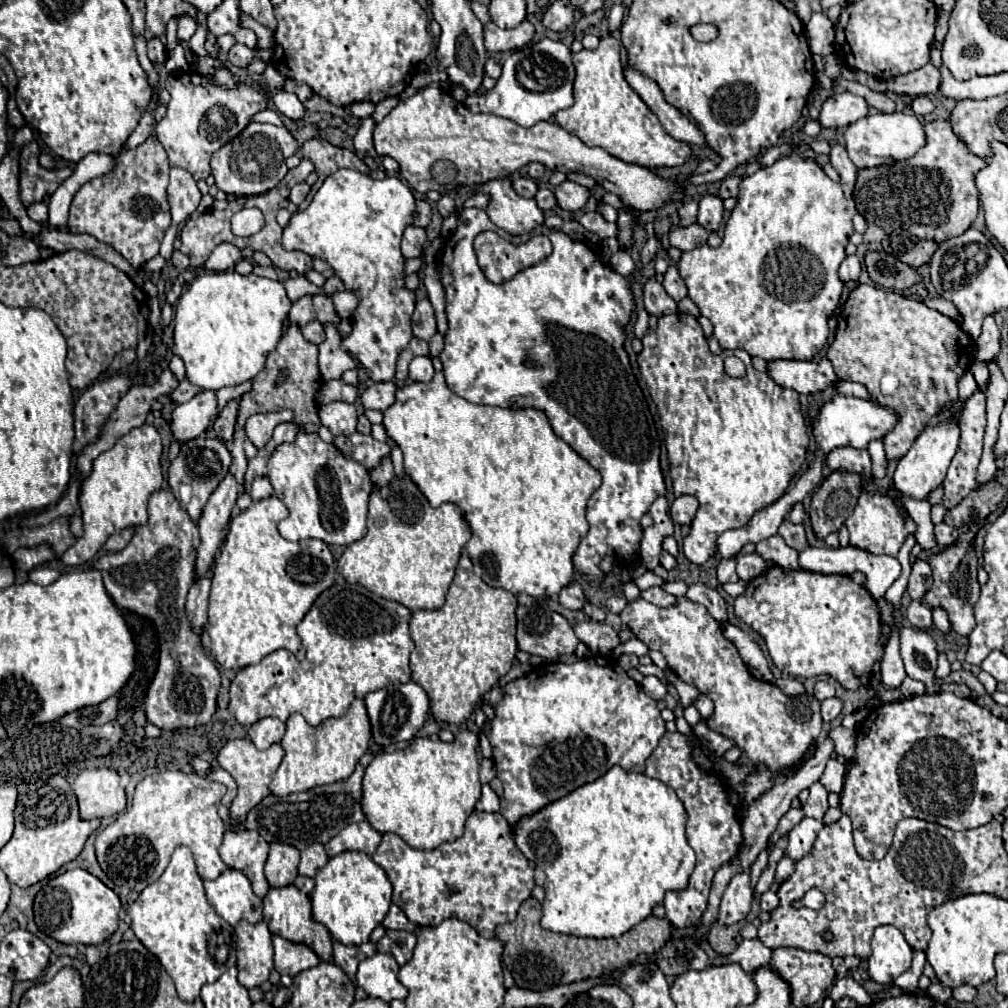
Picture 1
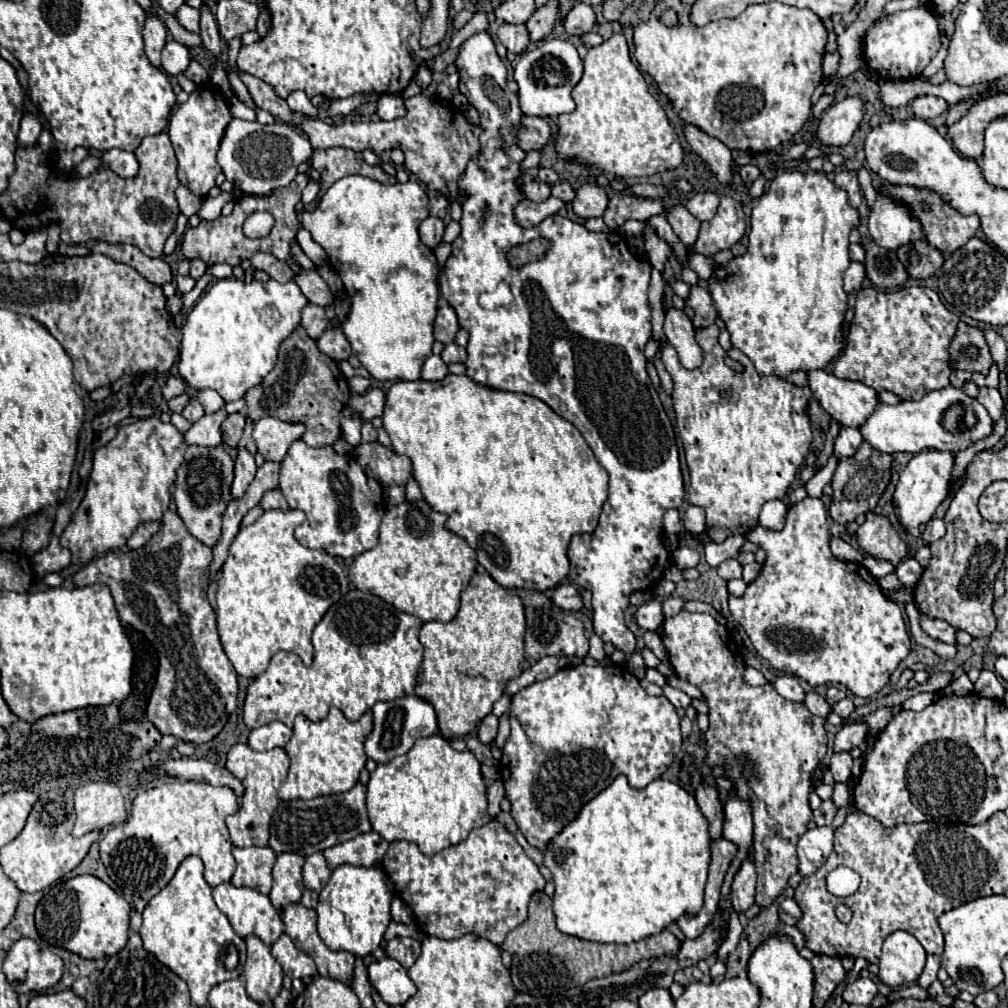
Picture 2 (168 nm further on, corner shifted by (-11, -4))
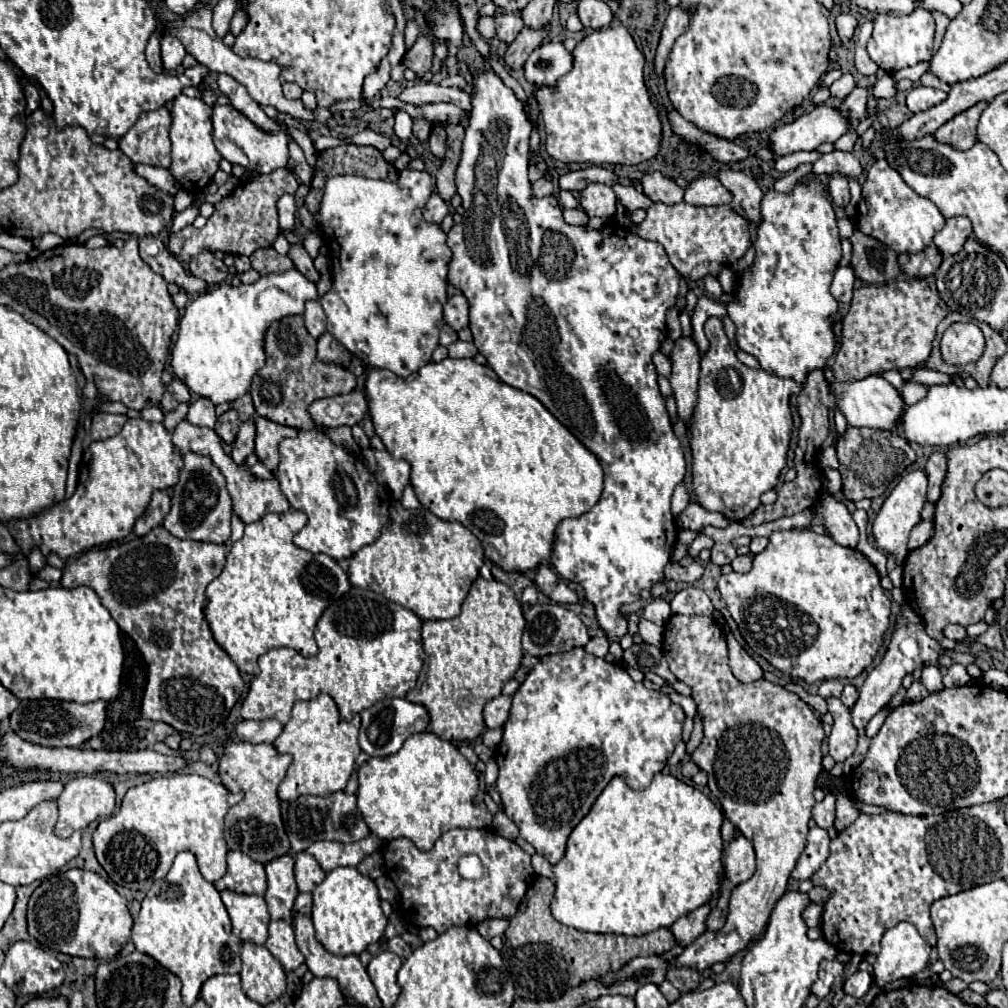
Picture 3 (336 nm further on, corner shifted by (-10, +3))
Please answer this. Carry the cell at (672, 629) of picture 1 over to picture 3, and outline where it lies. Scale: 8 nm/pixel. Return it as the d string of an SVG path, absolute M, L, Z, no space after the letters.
M672 615L664 627L662 651L670 665L670 671L692 689L692 699L696 701L698 715L702 717L704 737L692 753L692 763L696 763L700 771L708 775L708 789L720 801L726 819L734 823L734 827L738 827L738 831L748 837L756 849L756 871L748 881L732 887L728 899L730 911L724 927L720 931L706 931L678 957L668 961L668 969L694 967L702 973L714 963L728 963L732 955L746 949L756 937L766 931L770 913L776 901L784 895L788 877L806 845L808 821L814 807L816 779L822 773L820 743L824 739L824 731L820 719L796 693L790 693L784 687L774 685L766 679L742 683L732 675L728 667L726 637L712 617Z

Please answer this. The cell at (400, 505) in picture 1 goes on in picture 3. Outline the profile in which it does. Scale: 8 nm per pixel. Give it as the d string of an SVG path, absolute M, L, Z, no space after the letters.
M398 501L390 507L390 521L372 545L362 547L348 567L354 587L370 589L414 611L422 621L452 619L460 613L472 581L484 563L482 543L458 521L444 521L430 509L404 509Z

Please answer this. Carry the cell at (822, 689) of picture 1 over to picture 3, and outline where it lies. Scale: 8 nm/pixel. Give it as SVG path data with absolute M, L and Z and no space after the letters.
M832 679L832 681L824 681L824 683L820 685L818 695L824 697L824 699L828 699L828 697L840 697L840 695L842 695L842 689L844 689L842 681Z

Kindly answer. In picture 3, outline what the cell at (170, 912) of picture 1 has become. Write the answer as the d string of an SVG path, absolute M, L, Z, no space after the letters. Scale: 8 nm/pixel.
M190 851L178 853L168 875L146 893L140 915L134 921L132 943L136 951L154 957L182 981L182 1003L186 1007L196 1003L202 983L212 975L240 973L242 943L232 935L220 893L200 875L196 857Z

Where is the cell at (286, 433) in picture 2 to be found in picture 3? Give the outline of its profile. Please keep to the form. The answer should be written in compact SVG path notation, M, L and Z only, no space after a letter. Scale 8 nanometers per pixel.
M254 417L256 423L256 457L262 461L270 471L276 471L278 467L278 445L286 437L296 437L298 431L286 425L276 425L274 421L268 421L264 417Z

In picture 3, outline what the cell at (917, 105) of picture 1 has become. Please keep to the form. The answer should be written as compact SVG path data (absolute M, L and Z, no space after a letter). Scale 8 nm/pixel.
M918 85L914 87L908 97L906 97L906 105L912 113L920 113L920 111L926 111L938 103L942 103L946 99L946 93L940 91L940 89L932 89L932 87L924 87L924 85Z

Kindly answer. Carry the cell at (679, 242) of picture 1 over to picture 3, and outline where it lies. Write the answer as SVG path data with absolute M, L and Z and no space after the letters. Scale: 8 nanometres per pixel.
M652 171L646 173L642 177L642 187L644 187L644 195L650 197L654 203L680 203L684 199L684 189L678 187L670 177L664 177L660 171Z

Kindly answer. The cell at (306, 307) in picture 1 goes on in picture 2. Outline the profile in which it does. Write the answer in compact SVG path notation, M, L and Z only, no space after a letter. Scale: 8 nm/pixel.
M307 304L303 310L301 310L301 326L307 330L307 334L317 340L325 326L327 326L327 318L325 318L325 308L321 306L315 306L315 304Z

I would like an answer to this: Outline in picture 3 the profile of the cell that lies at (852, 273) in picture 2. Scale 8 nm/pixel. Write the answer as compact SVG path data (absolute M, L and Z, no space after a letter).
M838 267L834 273L834 281L830 285L830 293L838 303L850 303L852 301L852 291L854 291L856 277L850 267Z

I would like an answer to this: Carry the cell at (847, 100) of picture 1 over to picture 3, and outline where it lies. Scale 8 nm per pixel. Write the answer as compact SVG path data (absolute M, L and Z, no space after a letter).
M818 105L792 123L776 127L770 133L770 151L776 157L784 157L796 151L814 151L826 141L838 141L846 131L848 121L838 113L838 109Z

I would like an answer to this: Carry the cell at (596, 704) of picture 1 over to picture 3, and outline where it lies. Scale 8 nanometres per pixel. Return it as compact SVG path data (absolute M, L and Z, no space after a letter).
M576 647L568 653L556 653L556 655L548 655L548 657L540 657L538 665L528 673L526 681L520 685L520 689L514 693L512 697L512 709L510 709L510 717L508 721L504 723L504 735L502 735L502 741L498 745L498 751L494 753L496 757L496 763L498 763L498 779L494 783L494 789L500 793L502 797L502 807L504 807L504 813L516 823L518 831L520 831L520 837L526 839L538 855L546 857L550 861L550 865L556 865L562 857L564 857L564 851L566 851L566 841L568 841L568 835L572 833L572 829L588 815L588 811L592 809L594 801L598 799L598 795L604 791L604 787L610 783L612 777L620 777L624 779L624 783L638 791L638 789L644 789L650 785L652 777L656 773L660 773L664 767L666 767L666 759L670 757L670 753L674 751L676 743L680 741L682 737L682 727L684 727L684 711L680 709L680 705L672 703L668 699L668 695L660 693L660 691L650 691L646 689L642 683L636 683L632 681L632 677L626 673L626 669L622 665L616 665L616 663L608 663L606 659L600 659L600 657L594 657L590 653L586 653L582 647Z

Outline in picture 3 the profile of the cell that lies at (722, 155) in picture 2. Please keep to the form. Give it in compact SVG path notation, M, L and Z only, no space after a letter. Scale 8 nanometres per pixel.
M732 167L722 169L718 179L734 195L734 199L730 203L732 211L736 211L746 221L758 225L762 221L762 217L760 217L760 201L764 197L764 193L758 187L758 183L750 175L742 173L738 169L732 169Z

